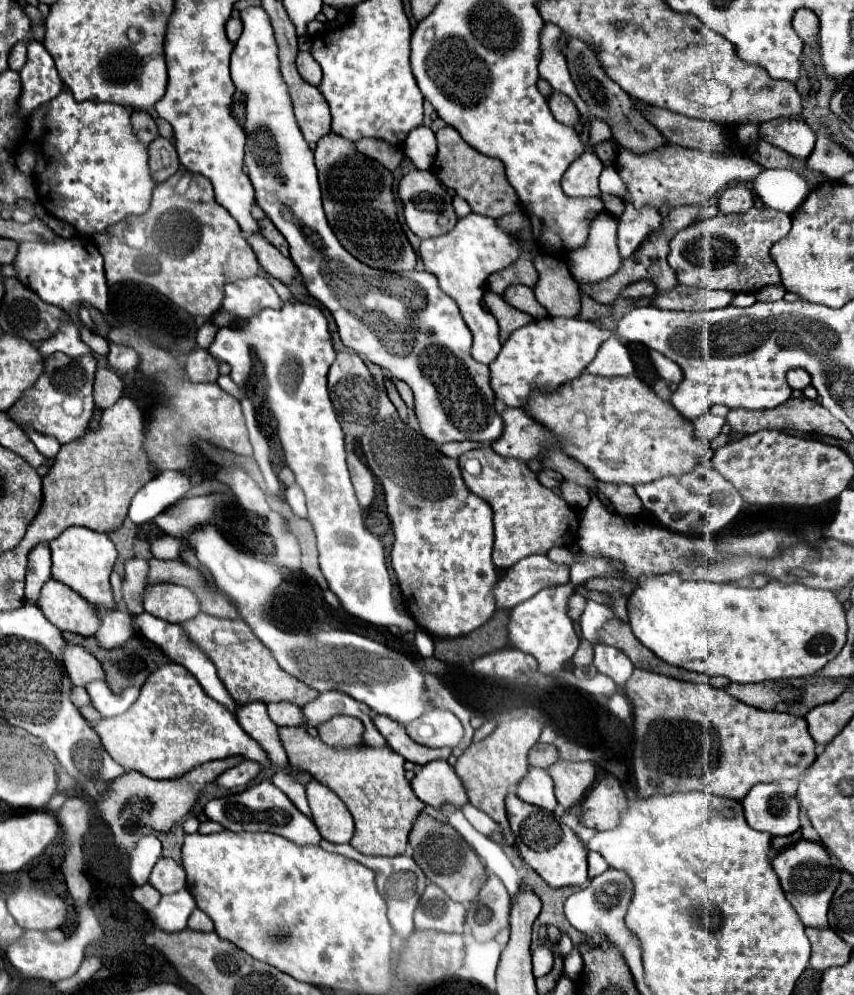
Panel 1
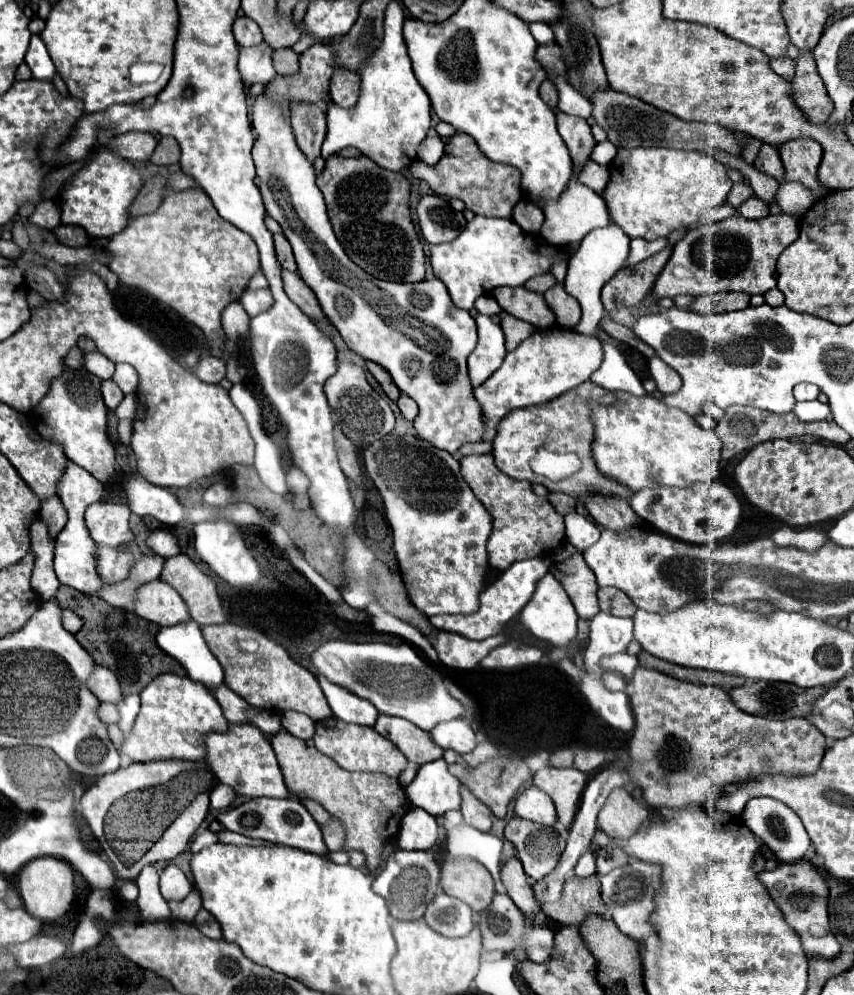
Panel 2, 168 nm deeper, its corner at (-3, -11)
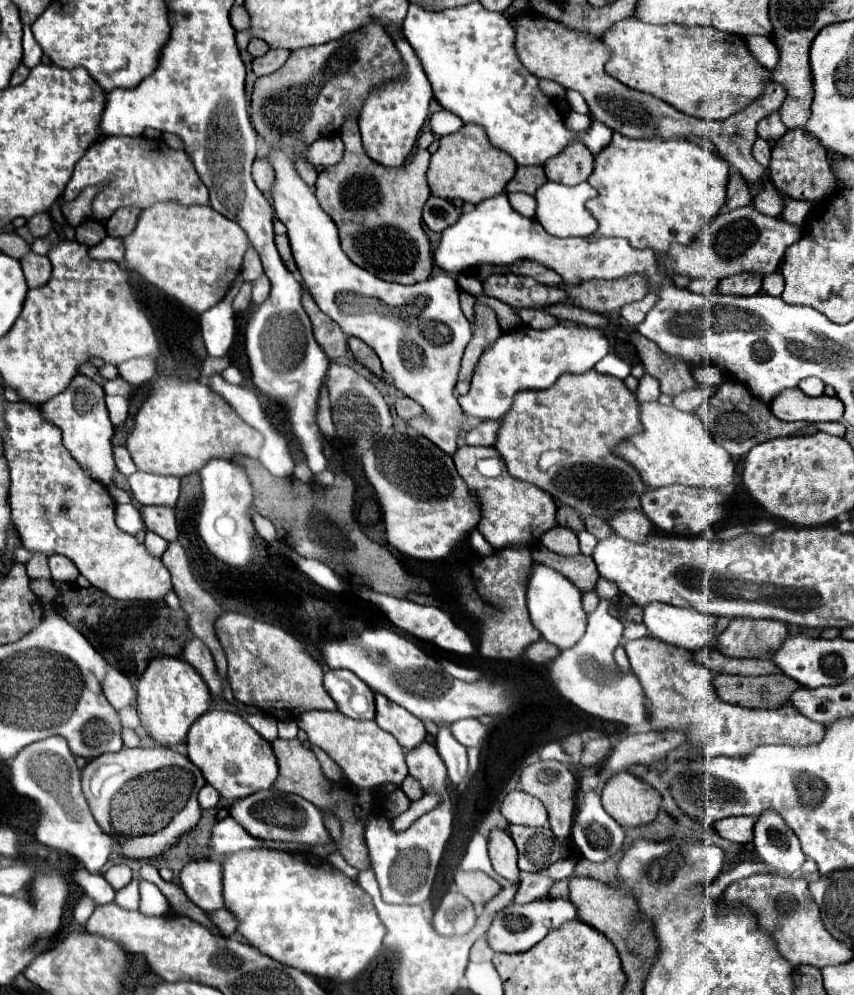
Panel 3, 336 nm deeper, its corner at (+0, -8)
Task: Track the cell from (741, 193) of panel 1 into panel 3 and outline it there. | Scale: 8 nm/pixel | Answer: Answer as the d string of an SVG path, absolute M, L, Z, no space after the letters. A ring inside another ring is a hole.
M768 185L766 189L762 189L756 197L754 197L754 203L752 203L760 213L764 215L772 215L772 217L778 217L782 215L782 209L784 209L784 201L780 197L780 193L776 191L774 185Z

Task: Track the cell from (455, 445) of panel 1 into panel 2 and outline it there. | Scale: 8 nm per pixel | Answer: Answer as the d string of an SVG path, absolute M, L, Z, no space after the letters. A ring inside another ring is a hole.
M475 442L475 444L465 444L457 452L459 456L469 456L469 454L491 454L491 444L489 442Z

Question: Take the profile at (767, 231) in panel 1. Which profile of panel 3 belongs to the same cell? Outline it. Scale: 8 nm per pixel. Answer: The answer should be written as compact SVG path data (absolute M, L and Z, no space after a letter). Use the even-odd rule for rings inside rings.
M750 205L750 207L720 213L714 219L714 223L710 223L690 245L678 245L678 243L672 245L670 257L674 261L674 273L684 273L690 279L696 277L724 279L744 271L770 275L778 269L778 261L784 257L784 251L800 237L802 237L800 227L790 225L778 217L762 215ZM764 225L766 225L766 233L764 233Z

